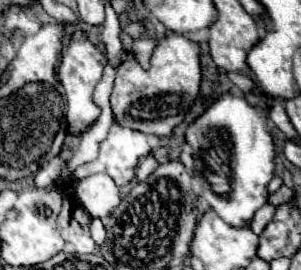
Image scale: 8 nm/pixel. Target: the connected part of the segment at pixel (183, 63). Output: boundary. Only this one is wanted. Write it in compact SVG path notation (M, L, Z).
M169 33L159 40L149 61L149 69L143 69L137 59L129 59L119 65L115 87L111 93L113 121L145 135L169 137L173 127L179 125L199 95L201 67L199 45L183 35Z

